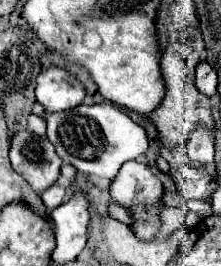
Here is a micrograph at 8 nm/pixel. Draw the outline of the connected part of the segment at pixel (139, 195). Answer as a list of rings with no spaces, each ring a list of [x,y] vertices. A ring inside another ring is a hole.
[[[126,162],[116,180],[112,180],[112,186],[110,186],[110,196],[114,200],[118,200],[118,204],[122,208],[126,208],[130,212],[130,216],[134,218],[134,234],[138,240],[144,240],[144,242],[150,242],[150,240],[156,240],[158,232],[160,232],[160,214],[164,210],[164,202],[162,202],[162,196],[164,196],[164,186],[162,182],[150,172],[150,168],[146,164],[140,164],[140,162]]]

